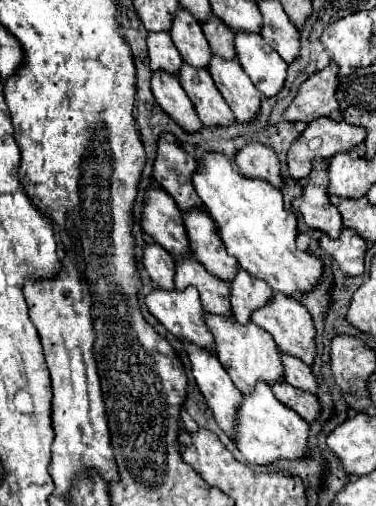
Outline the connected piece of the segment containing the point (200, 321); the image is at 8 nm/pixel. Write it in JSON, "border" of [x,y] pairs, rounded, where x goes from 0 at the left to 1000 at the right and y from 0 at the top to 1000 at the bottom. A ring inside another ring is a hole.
{"border":[[[500,567],[489,575],[431,575],[410,571],[388,587],[388,603],[399,619],[473,670],[505,674],[553,698],[574,702],[574,678],[548,650],[537,599],[527,587],[527,571]]]}

